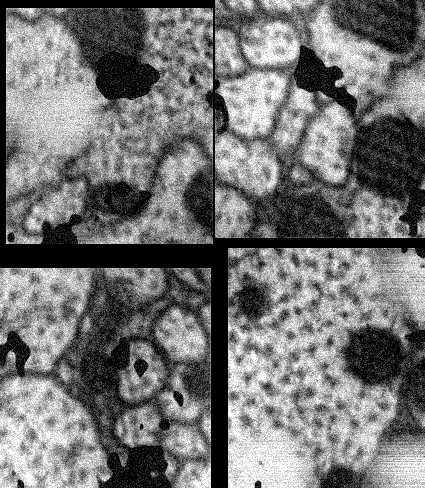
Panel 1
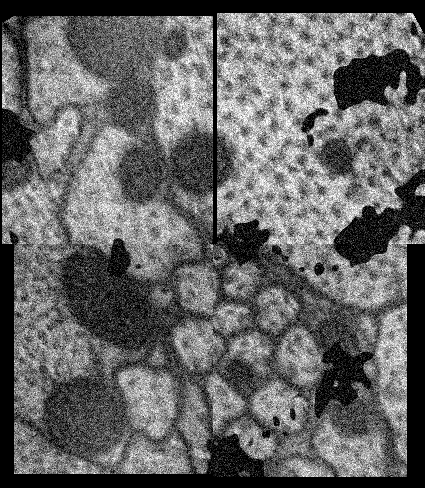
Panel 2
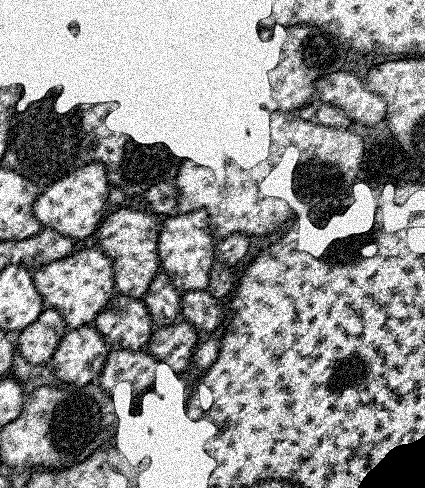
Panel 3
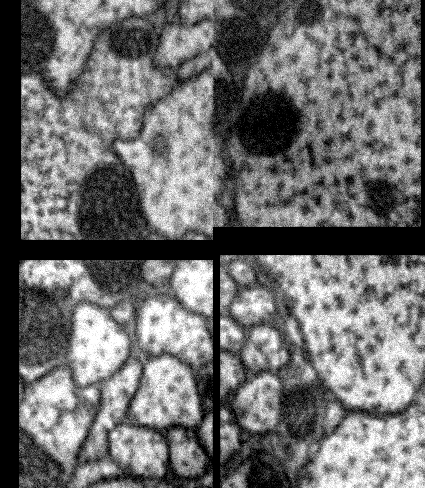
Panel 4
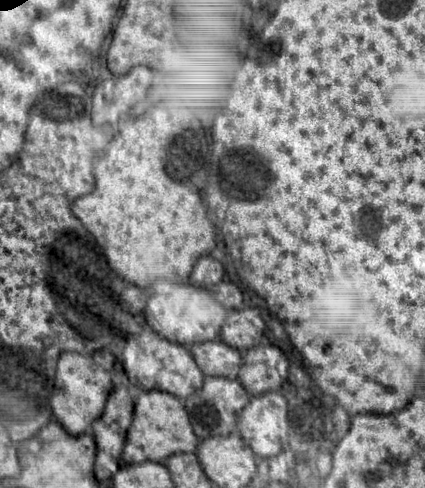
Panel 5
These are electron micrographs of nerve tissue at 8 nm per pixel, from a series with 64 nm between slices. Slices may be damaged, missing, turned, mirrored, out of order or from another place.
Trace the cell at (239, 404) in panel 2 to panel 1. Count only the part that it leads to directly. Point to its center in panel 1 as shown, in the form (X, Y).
(251, 102)

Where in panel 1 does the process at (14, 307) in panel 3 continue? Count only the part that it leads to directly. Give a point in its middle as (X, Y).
(266, 42)

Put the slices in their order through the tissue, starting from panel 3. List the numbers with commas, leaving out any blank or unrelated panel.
3, 4, 2, 5, 1

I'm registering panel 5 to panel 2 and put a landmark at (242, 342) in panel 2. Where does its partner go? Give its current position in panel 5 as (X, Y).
(219, 387)

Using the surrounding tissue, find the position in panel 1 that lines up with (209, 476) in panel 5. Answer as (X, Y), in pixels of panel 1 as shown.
(199, 324)

